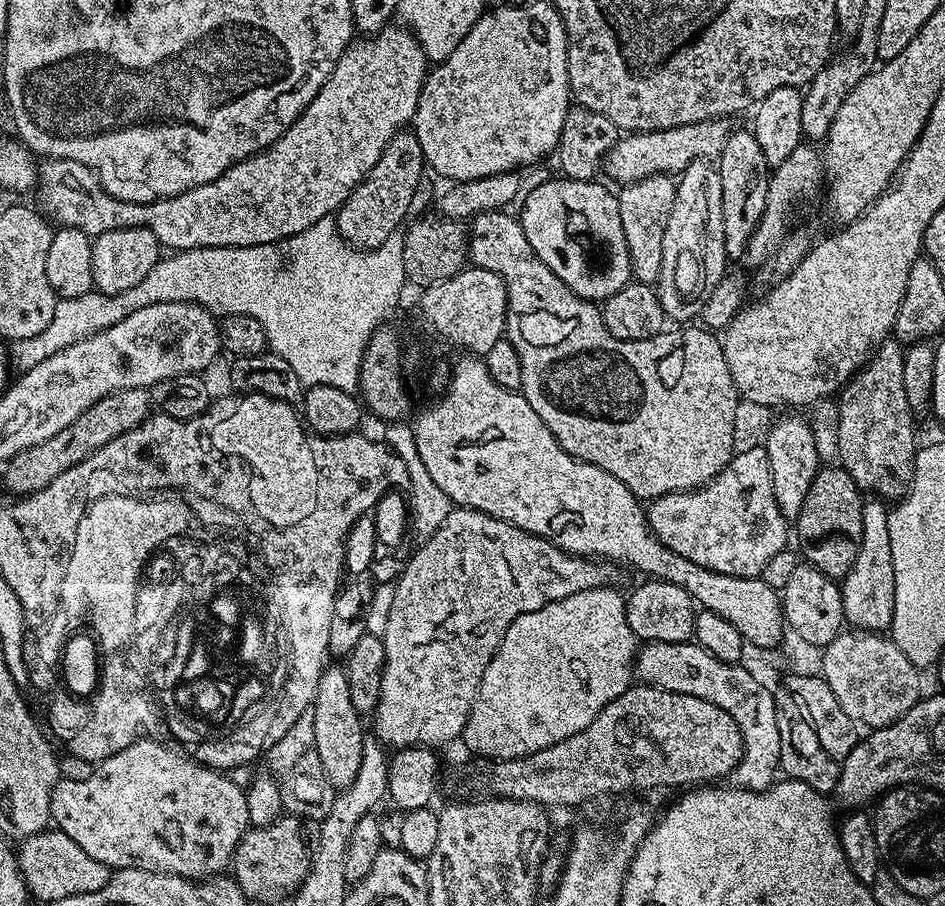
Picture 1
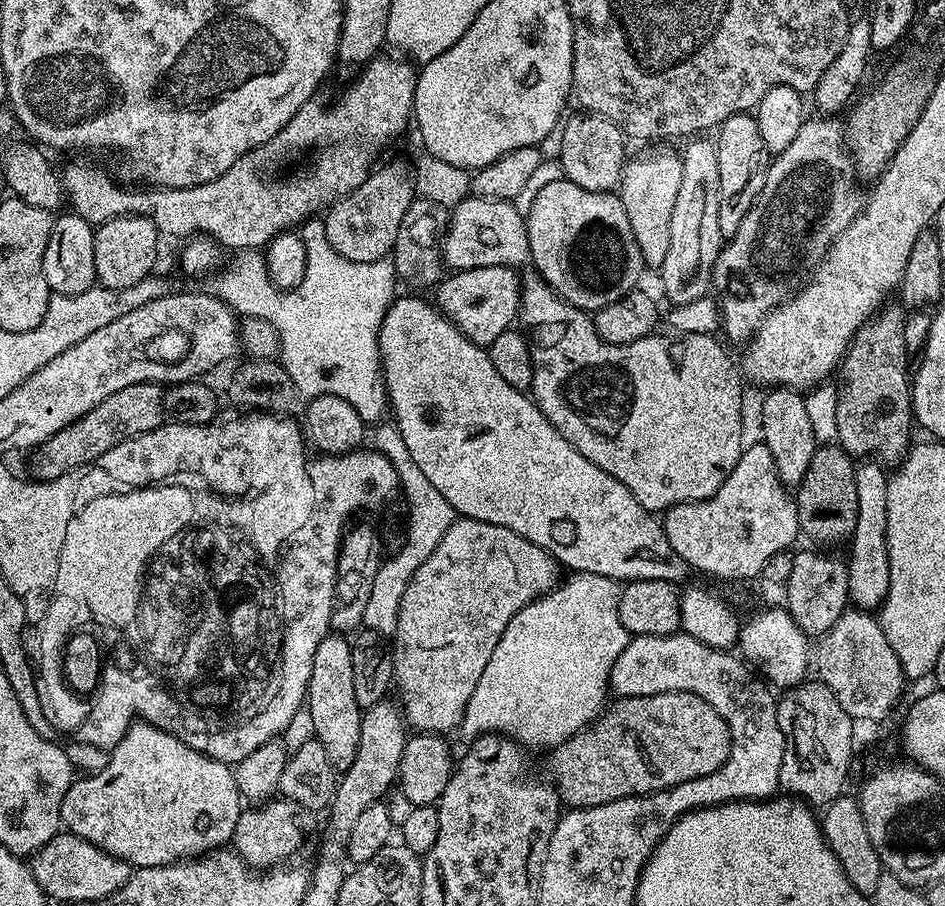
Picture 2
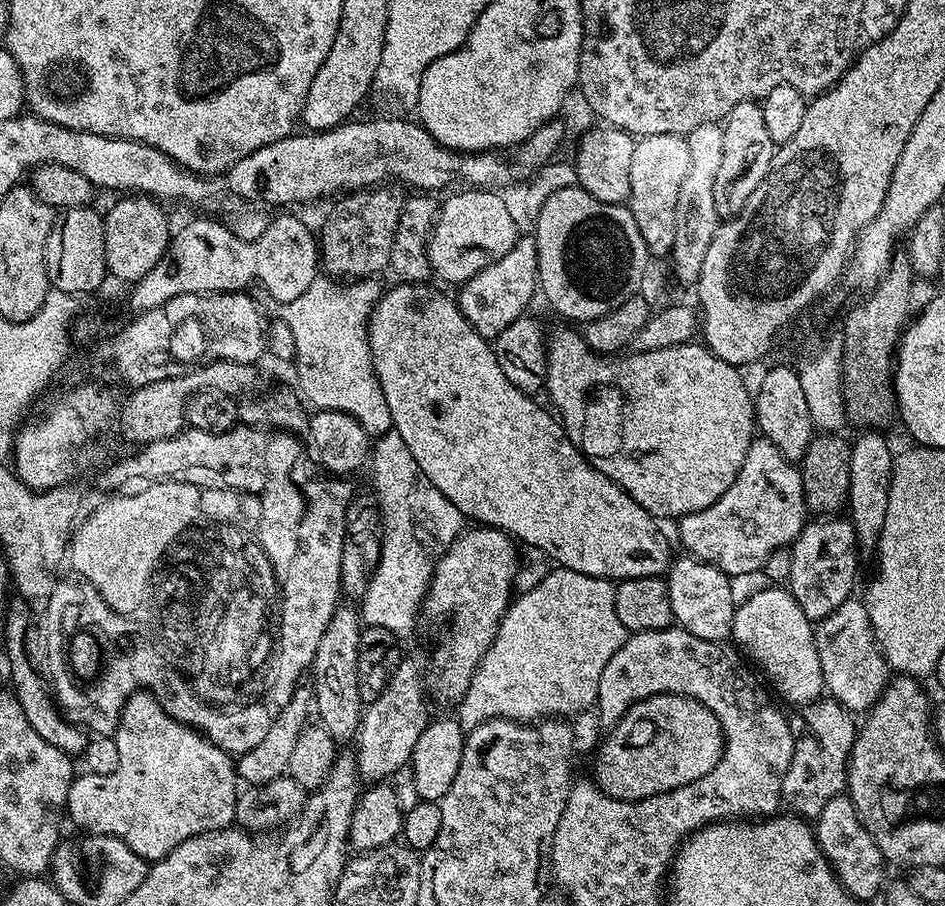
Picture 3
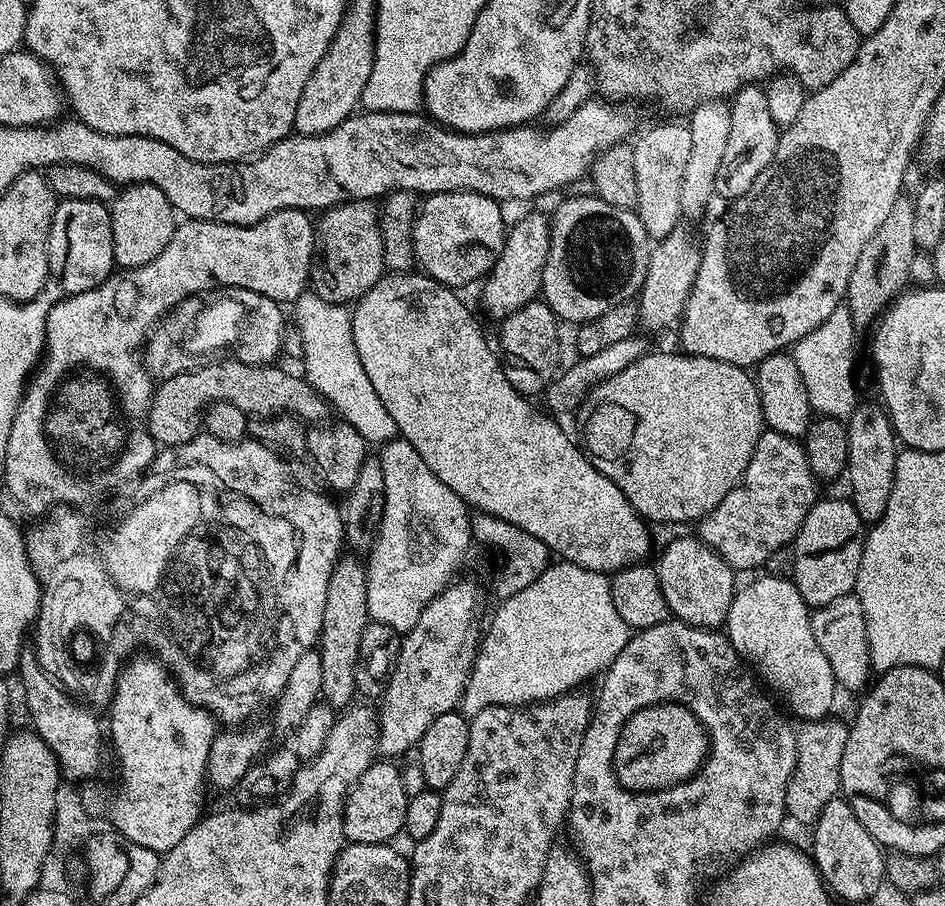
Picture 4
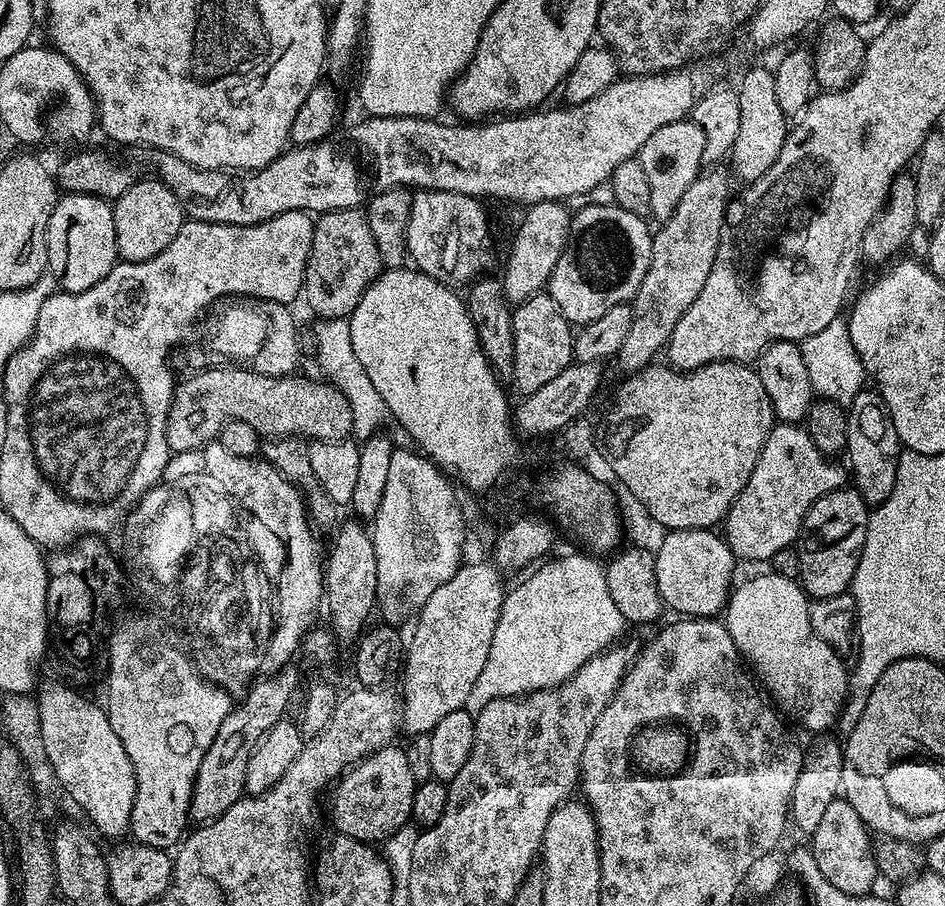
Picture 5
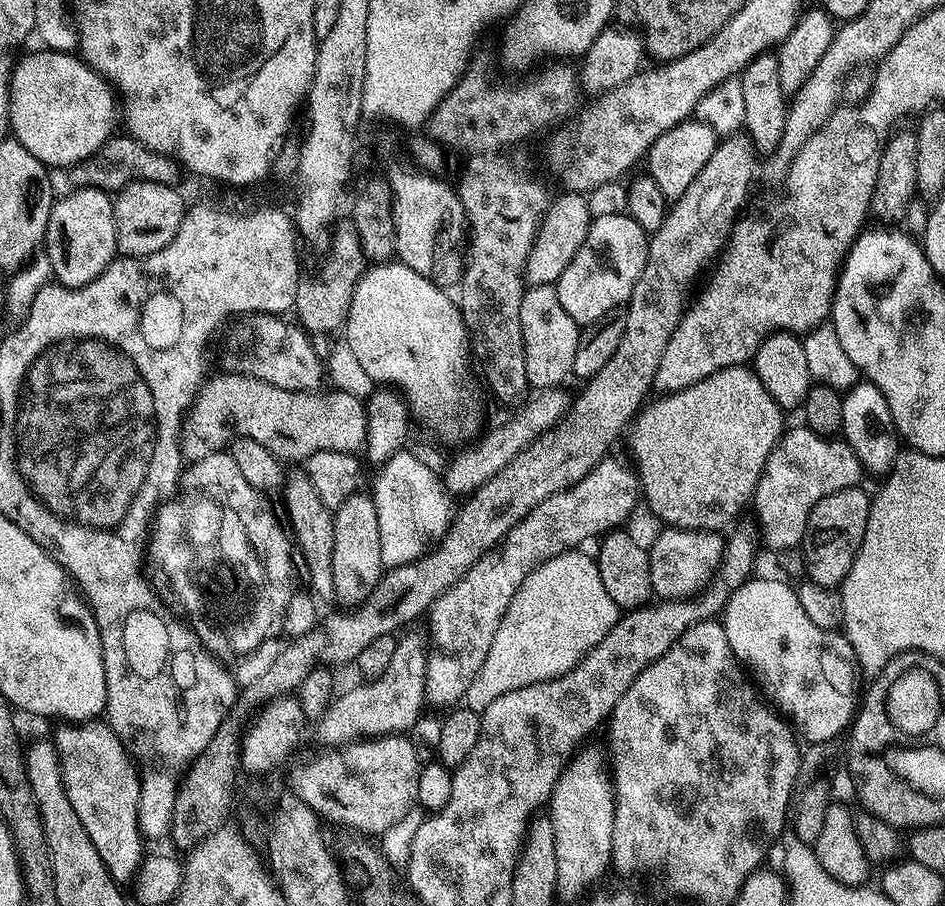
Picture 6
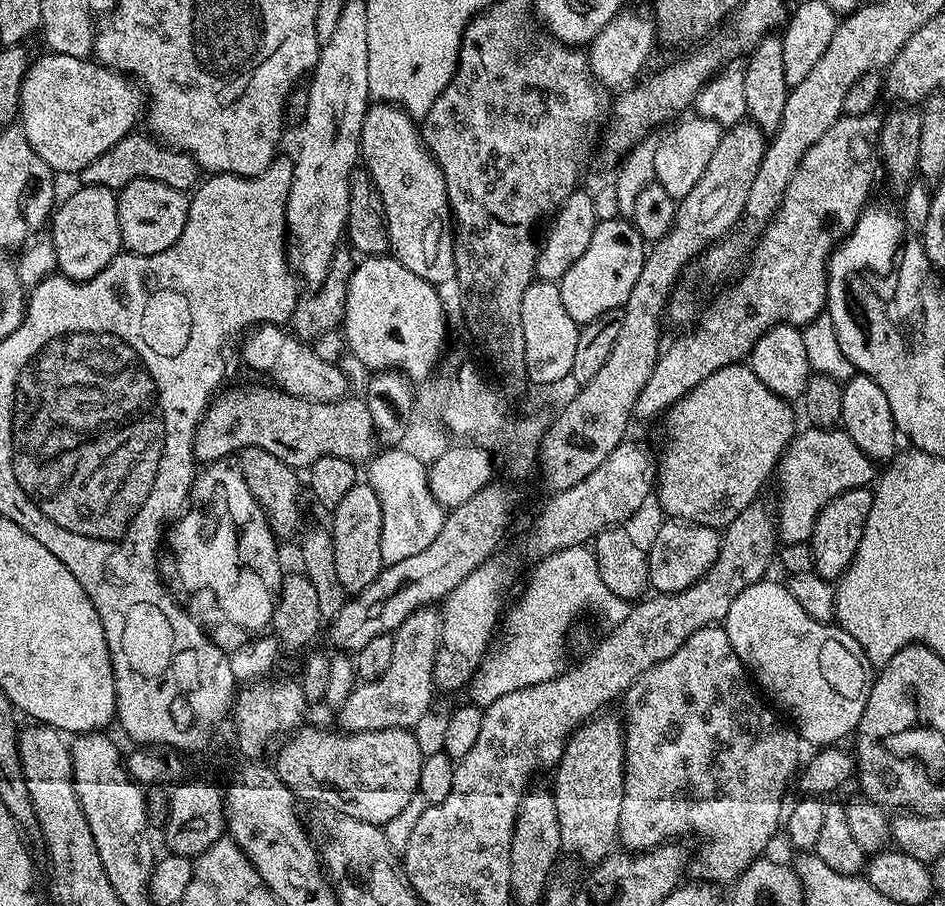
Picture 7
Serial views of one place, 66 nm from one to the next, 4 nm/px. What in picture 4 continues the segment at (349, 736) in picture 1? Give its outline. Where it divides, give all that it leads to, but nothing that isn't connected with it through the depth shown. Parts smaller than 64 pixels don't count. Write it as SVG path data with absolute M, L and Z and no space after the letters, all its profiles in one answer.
M352 554L341 555L330 574L330 586L326 588L326 610L322 614L322 630L318 651L322 662L323 703L333 710L343 710L357 699L354 670L358 666L358 645L362 643L362 630L370 623L366 606L368 569L363 559Z

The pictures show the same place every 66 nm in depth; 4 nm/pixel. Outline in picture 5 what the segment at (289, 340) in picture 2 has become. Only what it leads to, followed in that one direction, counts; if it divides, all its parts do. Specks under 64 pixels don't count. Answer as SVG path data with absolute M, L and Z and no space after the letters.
M321 319L316 328L316 356L320 359L320 368L327 379L336 385L346 402L350 402L352 411L352 436L363 442L377 435L384 423L391 419L386 402L382 402L382 394L374 390L374 382L366 378L366 370L358 362L354 354L354 342L350 342L350 326L347 319Z

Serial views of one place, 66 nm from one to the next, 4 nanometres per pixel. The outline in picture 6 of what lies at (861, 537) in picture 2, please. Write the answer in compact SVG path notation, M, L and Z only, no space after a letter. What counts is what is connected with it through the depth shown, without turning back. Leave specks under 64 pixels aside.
M859 382L843 393L842 402L842 438L854 450L861 469L865 473L873 472L877 478L892 471L897 456L902 451L902 441L894 426L894 418L886 406L886 398L878 386Z

